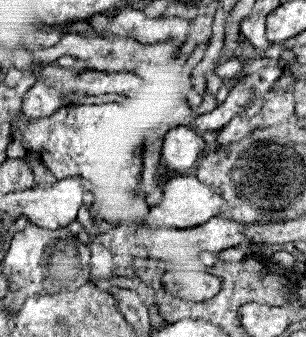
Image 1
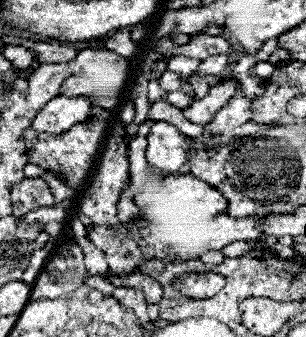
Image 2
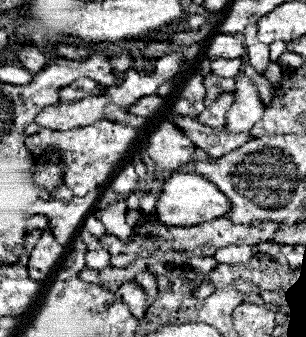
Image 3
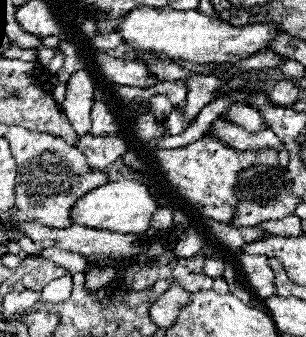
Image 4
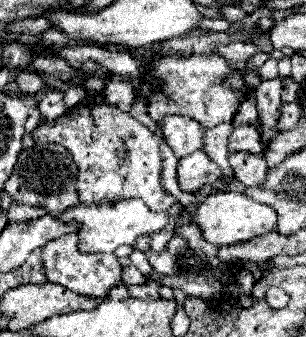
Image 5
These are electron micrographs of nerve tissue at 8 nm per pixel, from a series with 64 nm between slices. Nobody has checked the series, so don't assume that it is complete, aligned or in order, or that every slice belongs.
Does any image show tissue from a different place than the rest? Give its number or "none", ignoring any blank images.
none

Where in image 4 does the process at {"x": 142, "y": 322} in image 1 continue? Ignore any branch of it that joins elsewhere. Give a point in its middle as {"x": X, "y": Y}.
{"x": 165, "y": 309}

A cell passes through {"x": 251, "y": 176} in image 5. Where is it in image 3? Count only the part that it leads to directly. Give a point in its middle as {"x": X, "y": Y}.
{"x": 216, "y": 141}

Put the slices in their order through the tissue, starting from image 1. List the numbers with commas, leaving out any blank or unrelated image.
1, 2, 3, 4, 5

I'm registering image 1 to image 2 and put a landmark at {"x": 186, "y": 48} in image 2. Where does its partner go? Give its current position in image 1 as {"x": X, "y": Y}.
{"x": 207, "y": 54}

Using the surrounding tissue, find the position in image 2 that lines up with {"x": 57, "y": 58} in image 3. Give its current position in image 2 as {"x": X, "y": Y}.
{"x": 47, "y": 60}

